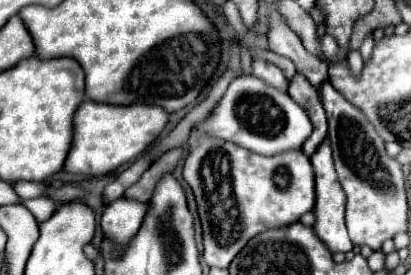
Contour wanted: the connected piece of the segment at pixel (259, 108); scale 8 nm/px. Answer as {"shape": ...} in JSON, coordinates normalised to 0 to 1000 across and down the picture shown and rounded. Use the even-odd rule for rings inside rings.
{"shape":[[[603,273],[574,280],[555,309],[521,411],[487,447],[487,469],[521,498],[555,505],[589,535],[603,535],[618,556],[672,564],[691,549],[730,549],[735,520],[759,484],[759,447],[745,404],[725,375],[715,375],[696,338],[652,316],[637,287],[618,273]]]}

